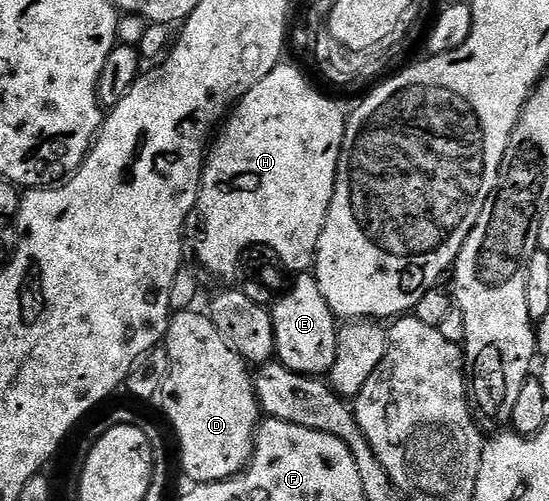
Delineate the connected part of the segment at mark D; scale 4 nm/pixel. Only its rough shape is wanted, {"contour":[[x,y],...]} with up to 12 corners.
{"contour":[[172,313],[161,403],[190,481],[255,453],[248,363],[206,313]]}

